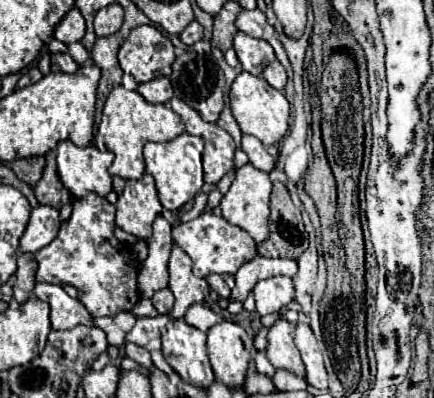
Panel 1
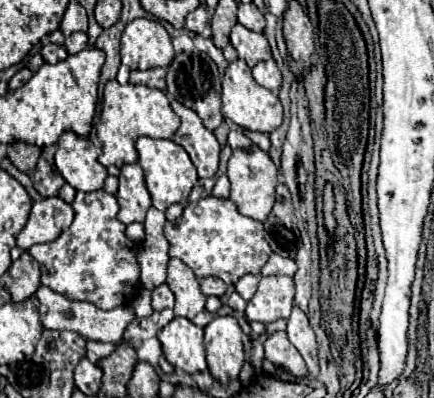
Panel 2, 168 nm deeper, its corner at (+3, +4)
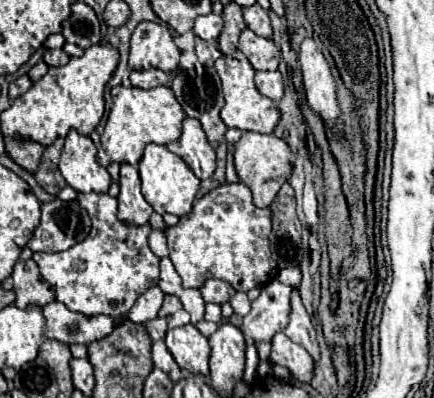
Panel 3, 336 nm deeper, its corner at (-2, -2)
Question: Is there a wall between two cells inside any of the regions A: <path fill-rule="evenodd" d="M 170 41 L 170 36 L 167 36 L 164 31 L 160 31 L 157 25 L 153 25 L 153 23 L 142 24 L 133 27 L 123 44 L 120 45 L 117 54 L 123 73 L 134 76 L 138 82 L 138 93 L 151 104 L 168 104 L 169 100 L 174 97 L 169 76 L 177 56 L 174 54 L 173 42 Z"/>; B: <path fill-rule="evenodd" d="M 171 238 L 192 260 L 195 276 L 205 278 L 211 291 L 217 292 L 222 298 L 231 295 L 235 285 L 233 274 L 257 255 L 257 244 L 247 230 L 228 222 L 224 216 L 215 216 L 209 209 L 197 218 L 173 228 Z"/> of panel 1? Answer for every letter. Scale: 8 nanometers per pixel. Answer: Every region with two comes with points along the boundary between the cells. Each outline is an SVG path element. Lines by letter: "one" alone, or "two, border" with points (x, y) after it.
A: two, border (168, 77), (162, 75), (138, 83)
B: two, border (232, 275), (215, 272), (205, 279)

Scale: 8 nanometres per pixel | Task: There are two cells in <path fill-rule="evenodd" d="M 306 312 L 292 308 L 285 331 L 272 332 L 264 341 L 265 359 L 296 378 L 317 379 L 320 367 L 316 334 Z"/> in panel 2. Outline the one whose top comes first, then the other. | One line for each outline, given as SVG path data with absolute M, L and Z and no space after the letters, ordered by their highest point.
M294 307L288 318L285 332L291 344L297 348L305 361L309 377L314 380L319 376L320 367L317 357L316 334L309 323L306 312Z
M285 331L272 332L264 342L264 357L275 367L283 368L296 378L309 377L305 361L289 341Z

